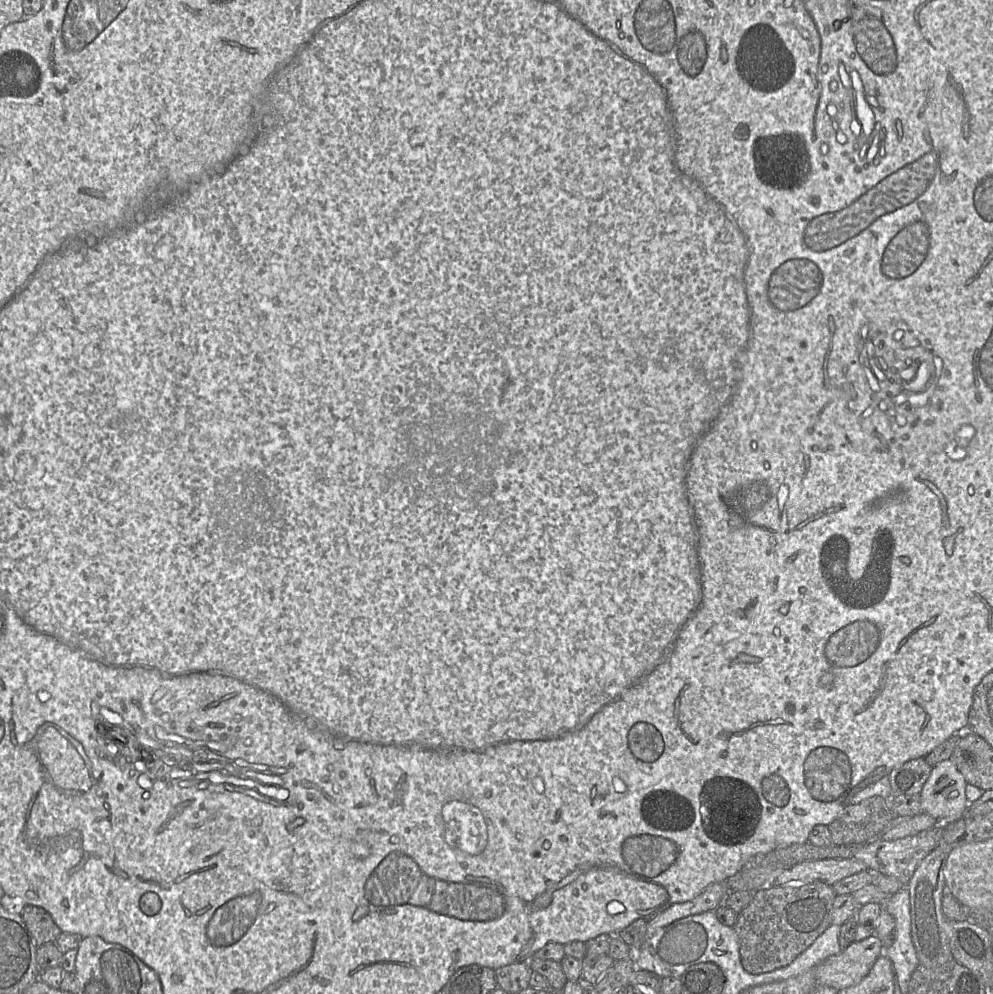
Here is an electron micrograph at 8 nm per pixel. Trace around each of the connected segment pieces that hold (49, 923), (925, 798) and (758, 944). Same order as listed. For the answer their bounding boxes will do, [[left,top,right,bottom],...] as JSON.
[[21,904,62,946],[919,759,968,823],[733,881,836,974]]

